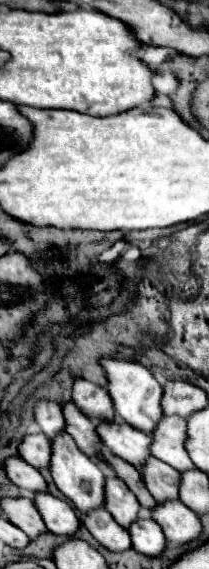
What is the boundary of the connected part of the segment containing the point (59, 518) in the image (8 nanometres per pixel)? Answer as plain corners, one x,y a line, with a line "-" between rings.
49,492
33,494
33,502
49,532
57,536
65,536
65,538
77,534
81,520
77,518
77,514
73,512
73,508
67,502
51,496

